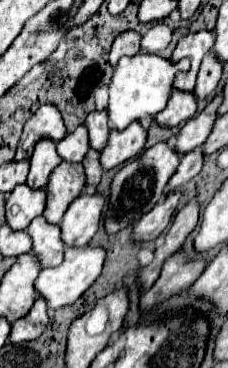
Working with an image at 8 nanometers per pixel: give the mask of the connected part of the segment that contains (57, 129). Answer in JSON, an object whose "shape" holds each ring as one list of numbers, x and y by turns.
{"shape":[[46,103,26,121,22,139,18,143,16,159,30,157,40,137,50,137,54,141,60,141,64,135,66,135,66,123,62,119,60,109,54,103]]}

